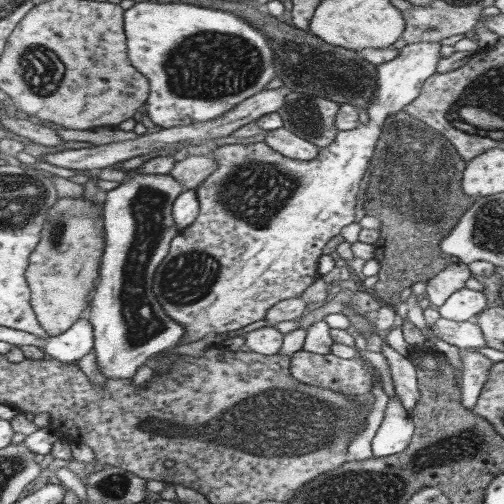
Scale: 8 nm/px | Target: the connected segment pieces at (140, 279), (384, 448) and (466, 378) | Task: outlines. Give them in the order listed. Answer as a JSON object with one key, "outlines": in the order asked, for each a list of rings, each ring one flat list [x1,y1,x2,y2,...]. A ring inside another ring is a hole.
{"outlines":[[[134,172,128,178,130,178,128,182,109,190,105,202,102,203,103,230,105,230,104,254,99,268,99,280,92,292,88,310,82,315,82,318,90,321,94,328,92,349,96,352,96,366,110,380,132,379,138,372,138,368,148,363,148,358,174,348,186,333,184,326,167,316,153,293,155,270,170,250,170,242,180,231,174,223,172,204,186,190,186,187,171,175]],[[395,392,388,401,381,425,372,439,373,456,380,458,402,452,410,444,414,431,415,422,404,410]],[[464,348,460,359,463,363,461,403,466,410,473,410,494,362,474,348]]]}

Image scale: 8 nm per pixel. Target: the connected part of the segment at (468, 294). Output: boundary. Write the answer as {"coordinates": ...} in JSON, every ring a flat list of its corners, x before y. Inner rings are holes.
{"coordinates":[[464,287,452,293,437,310,442,318,454,321,470,321,486,310,487,300,482,291]]}

